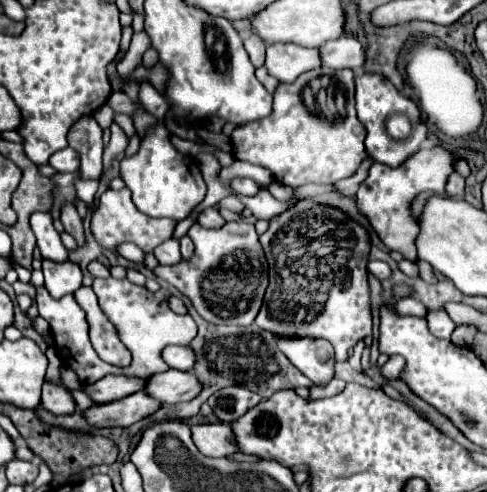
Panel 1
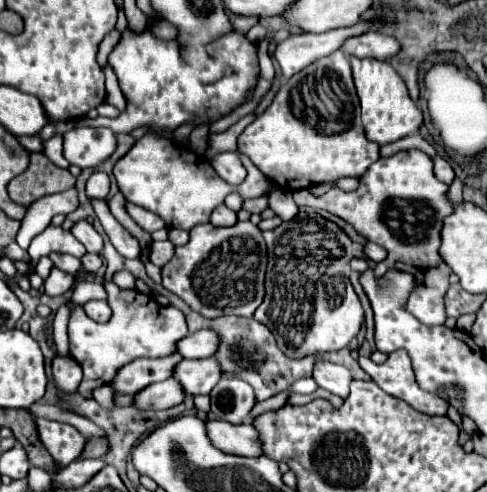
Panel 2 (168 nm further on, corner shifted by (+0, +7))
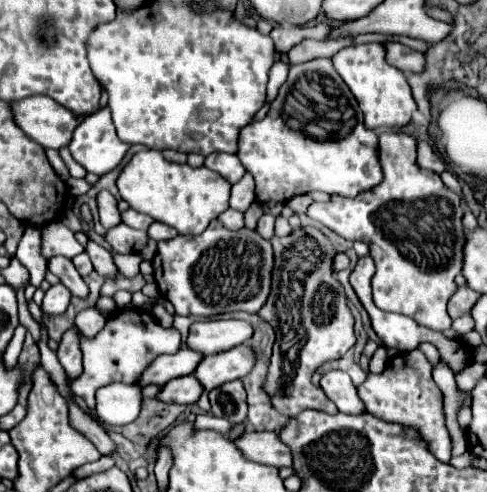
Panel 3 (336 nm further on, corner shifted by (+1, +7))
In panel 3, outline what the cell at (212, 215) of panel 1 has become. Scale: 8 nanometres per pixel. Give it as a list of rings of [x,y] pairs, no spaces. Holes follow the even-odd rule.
[[[226,209],[218,219],[220,219],[228,229],[232,229],[232,231],[244,227],[244,213],[242,213],[242,211],[236,211],[236,209]]]

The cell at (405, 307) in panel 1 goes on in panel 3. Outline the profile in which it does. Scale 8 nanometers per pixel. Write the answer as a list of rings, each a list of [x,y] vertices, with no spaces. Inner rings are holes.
[[[382,131],[378,137],[380,137],[380,163],[384,171],[384,181],[374,189],[360,193],[354,199],[336,195],[332,197],[330,203],[314,203],[308,209],[308,217],[326,225],[344,239],[356,239],[376,247],[370,249],[370,257],[376,263],[376,273],[372,277],[372,295],[378,309],[412,317],[418,325],[434,331],[450,329],[452,319],[446,313],[446,303],[458,289],[454,279],[462,271],[462,257],[464,257],[462,249],[466,241],[464,225],[462,225],[462,217],[464,217],[462,201],[454,191],[450,191],[442,183],[440,175],[418,167],[416,139],[412,135]]]

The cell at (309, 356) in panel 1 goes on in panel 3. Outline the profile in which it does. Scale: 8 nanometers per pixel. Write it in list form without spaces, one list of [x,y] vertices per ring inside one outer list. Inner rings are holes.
[[[328,371],[328,373],[322,375],[320,387],[334,401],[334,405],[338,407],[340,413],[348,413],[348,415],[366,413],[364,403],[360,401],[358,391],[356,391],[352,379],[348,377],[348,373],[344,373],[344,371]]]

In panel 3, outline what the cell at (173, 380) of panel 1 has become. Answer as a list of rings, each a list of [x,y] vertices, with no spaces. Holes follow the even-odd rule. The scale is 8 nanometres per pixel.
[[[238,345],[228,351],[204,357],[194,375],[200,377],[202,385],[210,391],[212,387],[228,383],[232,379],[244,379],[252,371],[254,361],[254,349],[248,345]]]

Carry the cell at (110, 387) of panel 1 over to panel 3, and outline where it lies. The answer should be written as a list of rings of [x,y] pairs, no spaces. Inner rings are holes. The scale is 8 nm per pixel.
[[[182,347],[178,353],[174,355],[160,355],[156,357],[156,361],[142,373],[140,377],[140,385],[150,385],[150,383],[158,383],[164,385],[170,379],[176,377],[184,377],[196,371],[196,365],[200,363],[202,353],[194,353],[188,347]]]

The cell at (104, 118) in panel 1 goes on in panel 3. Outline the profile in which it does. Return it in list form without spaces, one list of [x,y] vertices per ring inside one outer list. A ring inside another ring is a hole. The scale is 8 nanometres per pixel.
[[[106,107],[100,113],[86,117],[76,127],[68,149],[88,173],[106,175],[122,163],[130,145],[118,139],[110,109]]]

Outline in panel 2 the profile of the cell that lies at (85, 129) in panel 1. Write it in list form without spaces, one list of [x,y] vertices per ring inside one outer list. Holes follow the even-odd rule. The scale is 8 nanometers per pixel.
[[[93,173],[87,181],[87,195],[95,199],[105,199],[109,193],[109,177],[107,173]]]

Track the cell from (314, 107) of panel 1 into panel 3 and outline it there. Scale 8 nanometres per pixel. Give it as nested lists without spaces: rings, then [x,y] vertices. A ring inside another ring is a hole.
[[[312,59],[308,63],[292,65],[286,83],[280,87],[278,97],[272,101],[268,115],[244,127],[238,139],[238,159],[252,173],[256,181],[256,201],[290,201],[296,195],[310,191],[324,191],[328,195],[356,197],[380,185],[382,169],[378,159],[378,135],[364,127],[358,101],[332,67],[330,59]]]

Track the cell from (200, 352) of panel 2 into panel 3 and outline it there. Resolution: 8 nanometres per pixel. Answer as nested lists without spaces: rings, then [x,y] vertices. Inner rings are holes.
[[[196,321],[190,327],[188,347],[202,355],[212,355],[246,343],[250,337],[252,325],[248,325],[246,321]]]

